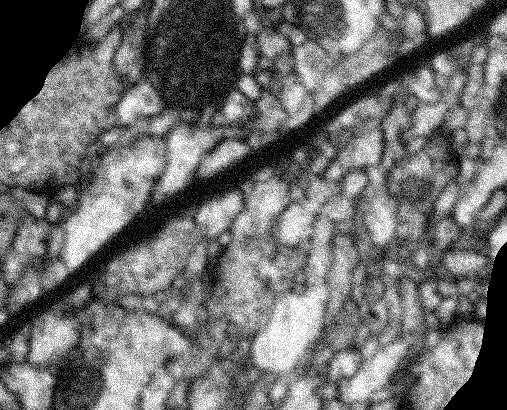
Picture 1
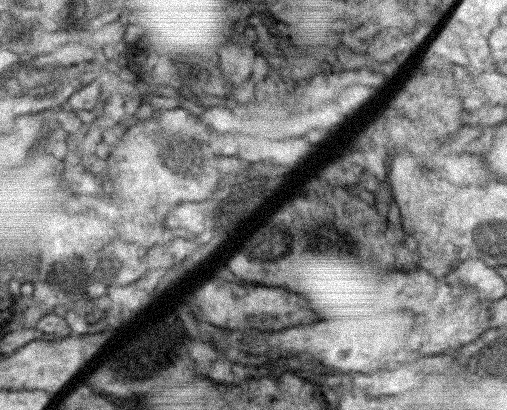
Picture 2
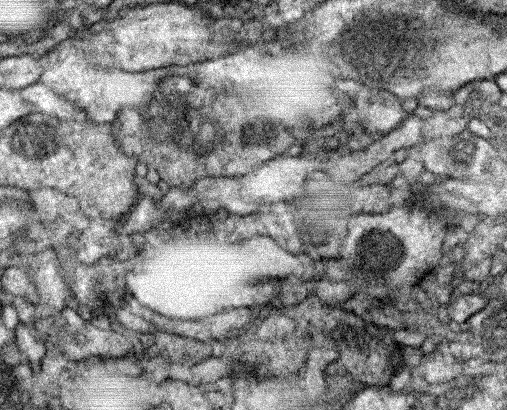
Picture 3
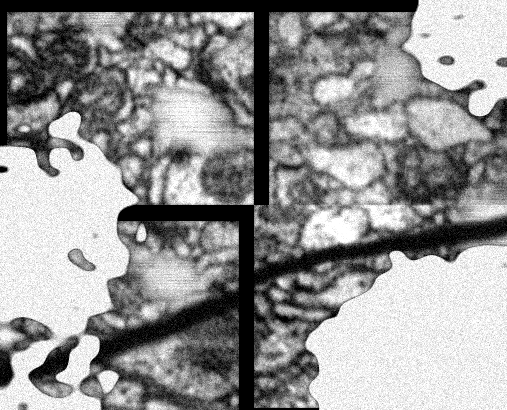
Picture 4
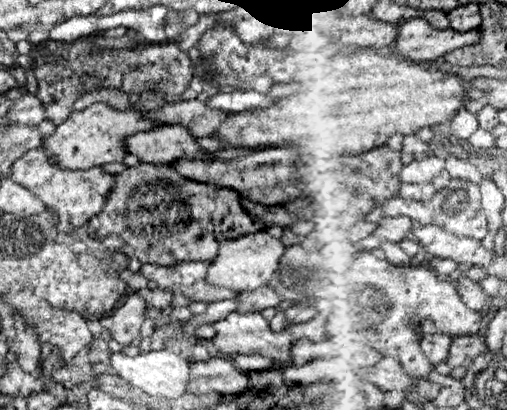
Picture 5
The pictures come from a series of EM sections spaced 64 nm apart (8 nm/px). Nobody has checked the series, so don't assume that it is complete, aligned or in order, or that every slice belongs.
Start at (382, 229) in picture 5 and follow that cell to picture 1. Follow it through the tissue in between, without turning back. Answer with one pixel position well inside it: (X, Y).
(293, 93)

